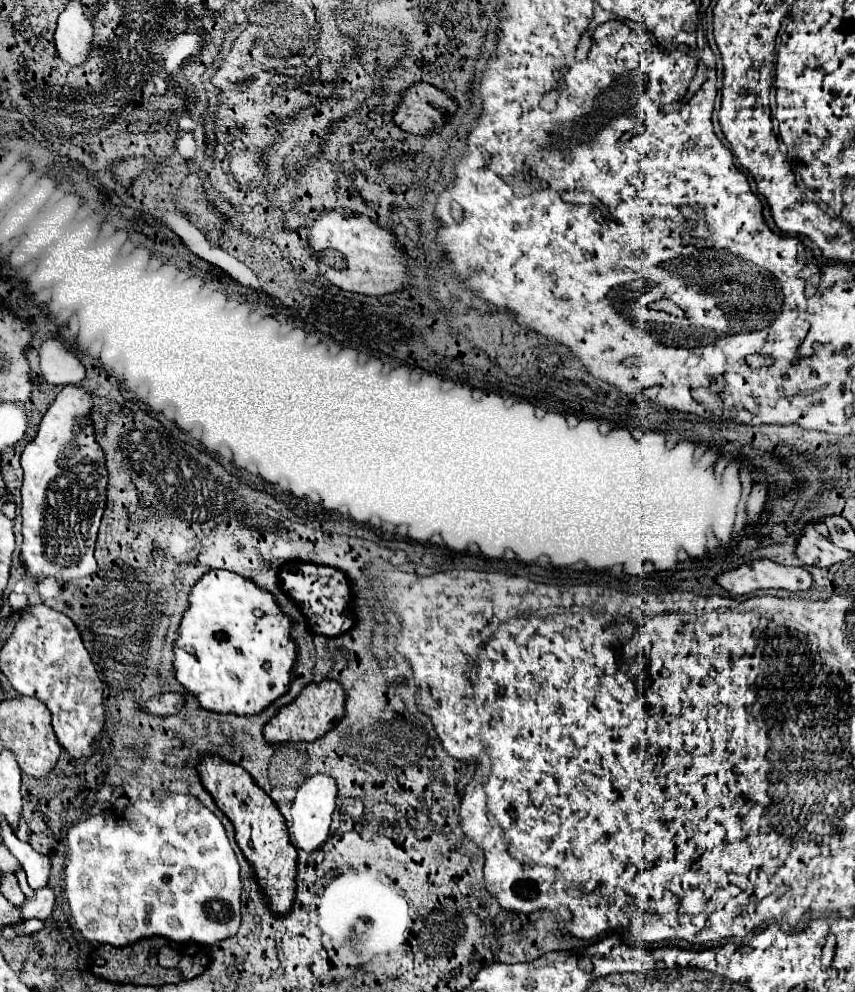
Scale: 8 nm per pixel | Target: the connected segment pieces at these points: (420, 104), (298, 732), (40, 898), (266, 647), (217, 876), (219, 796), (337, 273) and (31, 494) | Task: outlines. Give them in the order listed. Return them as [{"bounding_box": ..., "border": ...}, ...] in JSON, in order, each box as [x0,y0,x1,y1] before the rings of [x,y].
[{"bounding_box":[394,82,456,134],"border":[[[426,82],[408,86],[394,108],[394,124],[412,134],[426,134],[444,126],[444,116],[456,110],[456,102]]]},{"bounding_box":[264,680,344,744],"border":[[[322,680],[322,682],[312,682],[308,684],[298,698],[294,700],[294,704],[286,704],[282,706],[272,720],[268,720],[268,724],[264,726],[264,740],[268,744],[280,744],[280,742],[298,742],[298,740],[306,740],[312,742],[320,736],[324,736],[342,716],[344,716],[344,690],[338,682],[334,680]]]},{"bounding_box":[20,888,54,920],"border":[[[40,888],[34,892],[32,898],[26,898],[26,902],[20,906],[22,920],[40,918],[46,920],[54,908],[54,892],[50,888]]]},{"bounding_box":[172,570,296,714],"border":[[[210,570],[192,586],[188,608],[176,630],[172,668],[176,680],[198,698],[202,708],[220,714],[258,714],[288,690],[294,660],[296,648],[290,638],[290,618],[280,612],[272,594],[228,570]]]},{"bounding_box":[64,792,240,946],"border":[[[166,792],[162,798],[154,800],[136,800],[134,806],[128,806],[120,812],[104,810],[96,816],[88,816],[86,820],[80,820],[66,832],[66,846],[68,846],[68,860],[64,866],[64,896],[68,900],[68,910],[80,930],[80,934],[98,944],[112,944],[112,946],[126,946],[142,938],[150,936],[164,936],[174,942],[198,942],[204,946],[214,946],[216,942],[230,938],[238,932],[240,926],[240,864],[236,860],[236,854],[230,846],[230,840],[226,836],[226,830],[216,814],[212,814],[196,796],[192,794],[176,794]]]},{"bounding_box":[196,754,296,914],"border":[[[220,754],[202,756],[196,770],[204,788],[212,794],[216,806],[232,820],[236,830],[236,842],[248,862],[254,866],[258,882],[266,890],[274,914],[288,912],[296,888],[296,848],[290,844],[284,818],[278,812],[276,804],[262,788],[258,788],[258,784],[254,784],[254,778],[242,766],[226,762]]]},{"bounding_box":[308,208,406,296],"border":[[[334,208],[322,212],[312,224],[308,250],[316,256],[320,274],[342,290],[382,296],[406,286],[402,252],[396,250],[392,234],[380,230],[370,218],[352,210]]]},{"bounding_box":[20,386,108,584],"border":[[[64,386],[62,392],[56,396],[56,400],[52,402],[52,406],[48,408],[48,412],[44,414],[38,434],[36,438],[24,448],[22,452],[22,470],[24,470],[24,484],[22,484],[22,552],[20,552],[20,560],[26,566],[26,574],[28,576],[38,576],[40,580],[54,576],[60,584],[70,584],[78,578],[86,578],[92,576],[96,572],[96,560],[94,560],[94,544],[96,544],[96,532],[100,526],[100,518],[106,506],[106,482],[108,482],[108,472],[104,468],[104,452],[102,448],[96,444],[94,440],[94,428],[92,428],[92,420],[90,420],[90,408],[92,408],[92,398],[90,394],[86,394],[82,388],[78,386]]]}]

